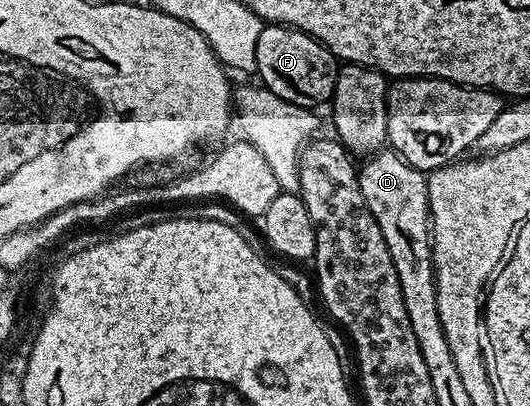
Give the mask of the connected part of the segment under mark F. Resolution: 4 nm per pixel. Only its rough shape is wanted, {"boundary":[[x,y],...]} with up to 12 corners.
{"boundary":[[281,24],[256,34],[261,85],[292,104],[329,103],[339,63]]}

